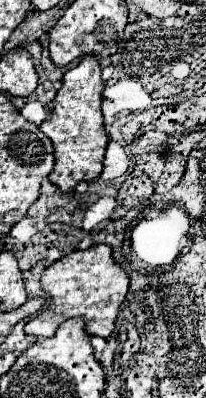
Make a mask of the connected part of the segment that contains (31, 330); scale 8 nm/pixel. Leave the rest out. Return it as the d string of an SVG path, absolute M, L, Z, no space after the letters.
M93 245L87 251L73 251L59 261L51 263L41 277L41 289L49 293L49 305L43 313L33 317L25 325L27 335L35 337L51 337L57 327L67 321L69 317L83 317L85 319L85 331L89 335L109 337L115 329L115 317L117 309L123 303L127 289L129 289L129 277L125 269L121 269L113 257L109 245Z

